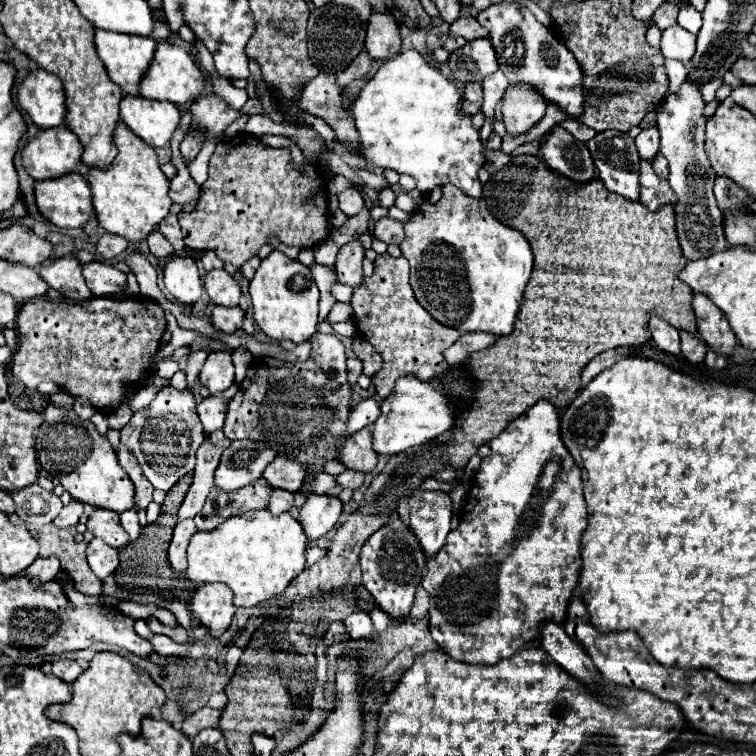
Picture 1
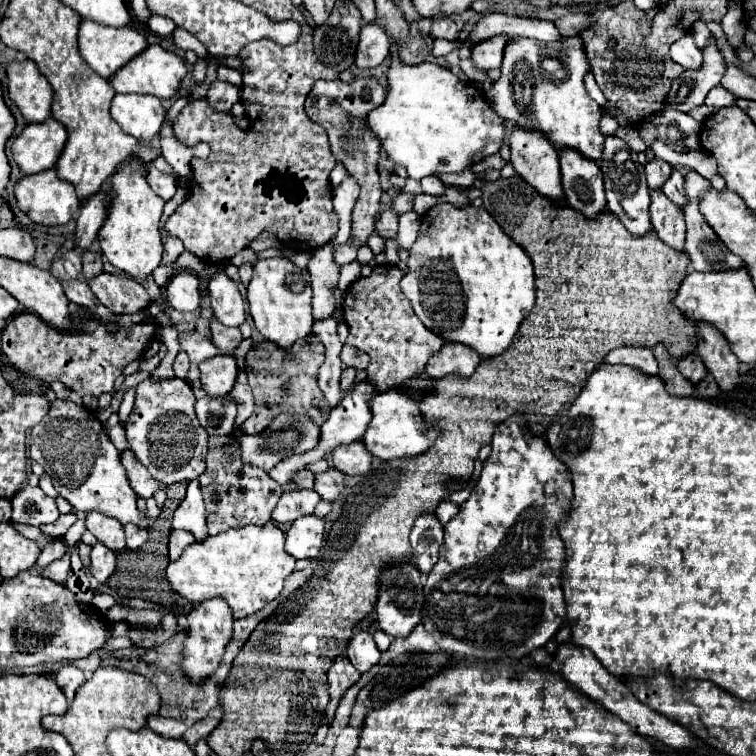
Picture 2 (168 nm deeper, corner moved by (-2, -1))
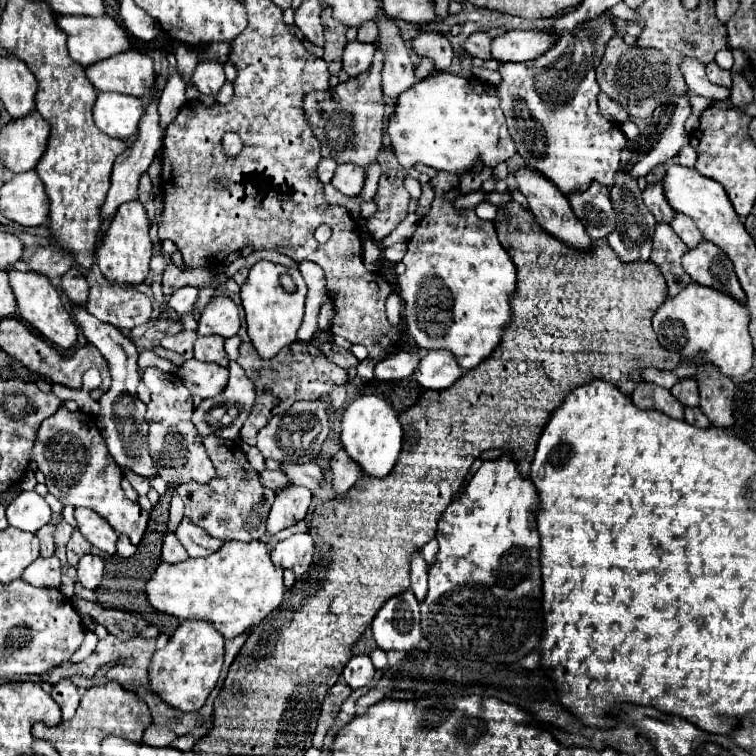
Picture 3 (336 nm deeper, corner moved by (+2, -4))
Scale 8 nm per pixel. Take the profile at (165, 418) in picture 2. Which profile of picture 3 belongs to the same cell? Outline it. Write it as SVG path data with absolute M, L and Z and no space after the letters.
M157 367L145 369L143 377L147 389L151 391L151 401L145 415L145 421L151 421L151 457L157 461L157 465L161 465L161 479L167 481L169 487L189 481L207 483L215 475L215 469L205 453L201 435L191 421L193 397L189 389L185 389L185 383L177 375L163 373Z

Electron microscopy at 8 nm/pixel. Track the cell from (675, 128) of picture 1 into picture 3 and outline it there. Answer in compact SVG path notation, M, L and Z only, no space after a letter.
M705 239L699 241L697 247L693 247L685 253L683 269L689 273L689 277L695 283L715 287L745 303L745 293L737 281L733 263L729 261L727 253L721 251L717 245L709 243Z

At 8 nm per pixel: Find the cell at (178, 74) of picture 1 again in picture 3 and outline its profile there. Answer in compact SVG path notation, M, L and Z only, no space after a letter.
M137 49L89 65L85 73L97 91L115 91L135 97L151 95L155 91L155 63Z

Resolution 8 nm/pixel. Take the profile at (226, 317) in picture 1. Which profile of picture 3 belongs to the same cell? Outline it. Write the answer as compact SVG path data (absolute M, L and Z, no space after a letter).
M197 337L195 341L195 359L199 361L213 361L213 363L219 363L223 367L227 367L229 363L229 357L225 353L225 347L223 347L225 339L221 337Z

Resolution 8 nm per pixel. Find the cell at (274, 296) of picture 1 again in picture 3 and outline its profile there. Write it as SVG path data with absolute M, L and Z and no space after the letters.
M257 261L249 269L247 283L241 287L241 303L245 309L249 339L263 359L275 357L283 347L297 341L297 331L303 323L305 293L307 285L299 269L271 261Z

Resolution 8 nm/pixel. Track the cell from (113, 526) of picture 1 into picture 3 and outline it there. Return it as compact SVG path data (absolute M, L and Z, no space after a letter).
M85 507L75 509L75 519L77 519L79 531L91 545L95 545L105 555L115 555L117 533L105 519L101 519L95 511Z

